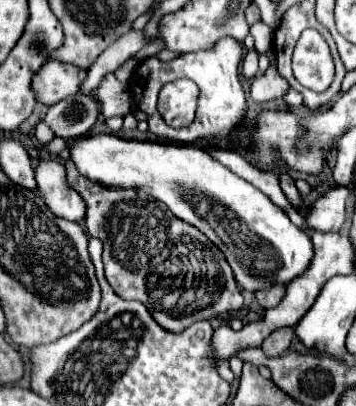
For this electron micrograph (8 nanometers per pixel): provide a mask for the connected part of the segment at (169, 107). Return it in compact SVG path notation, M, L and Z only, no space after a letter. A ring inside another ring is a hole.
M177 79L161 87L157 109L167 125L187 127L195 119L199 89L189 79Z

